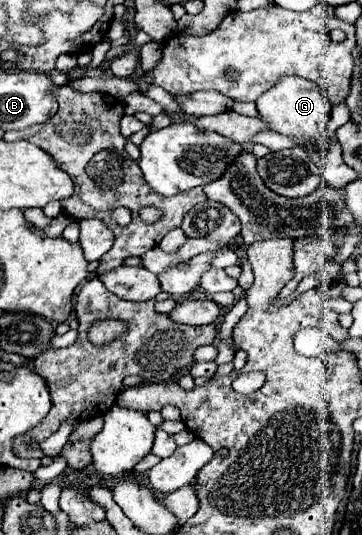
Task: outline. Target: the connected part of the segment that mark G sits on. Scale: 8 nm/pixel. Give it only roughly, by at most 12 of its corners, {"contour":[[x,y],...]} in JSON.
{"contour":[[283,76],[257,98],[269,128],[329,144],[331,106],[311,80]]}

